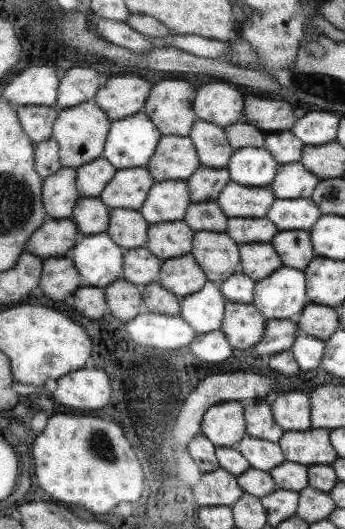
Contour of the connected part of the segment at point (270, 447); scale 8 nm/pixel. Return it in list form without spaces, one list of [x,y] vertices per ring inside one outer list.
[[[245,436],[235,449],[249,462],[251,468],[268,472],[284,460],[280,447],[273,442],[253,436]]]

